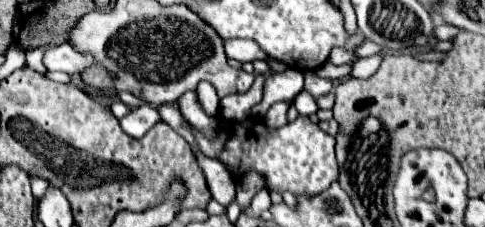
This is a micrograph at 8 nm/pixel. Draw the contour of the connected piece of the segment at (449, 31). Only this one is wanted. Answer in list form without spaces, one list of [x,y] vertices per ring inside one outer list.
[[[436,25],[434,31],[432,31],[434,39],[438,39],[438,41],[448,41],[448,39],[452,39],[456,33],[458,33],[458,29],[446,27],[446,25]]]

